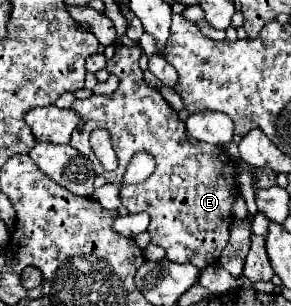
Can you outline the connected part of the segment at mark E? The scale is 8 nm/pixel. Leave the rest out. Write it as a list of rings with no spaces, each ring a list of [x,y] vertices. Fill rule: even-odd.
[[[120,46],[120,50],[116,50],[114,58],[110,58],[106,62],[106,70],[110,70],[112,74],[118,76],[120,84],[114,90],[114,94],[110,96],[90,96],[90,100],[74,100],[72,110],[80,116],[80,122],[76,126],[76,130],[72,132],[72,140],[70,146],[76,148],[78,152],[82,152],[84,156],[88,156],[94,162],[94,170],[100,176],[100,162],[94,156],[92,144],[90,144],[90,134],[96,128],[106,128],[110,132],[110,140],[112,140],[112,148],[118,156],[118,168],[114,172],[102,172],[102,176],[110,182],[110,184],[118,184],[120,186],[121,201],[128,212],[146,212],[150,216],[150,238],[152,244],[158,244],[166,250],[166,258],[170,262],[178,262],[178,264],[192,264],[200,270],[204,270],[210,264],[216,264],[220,258],[220,252],[224,250],[224,246],[228,244],[228,230],[230,230],[230,208],[236,196],[236,164],[226,156],[224,148],[216,148],[212,144],[204,144],[200,142],[198,146],[188,144],[188,140],[184,138],[184,124],[178,120],[178,114],[164,102],[164,98],[160,96],[158,90],[150,88],[144,80],[140,80],[140,68],[138,68],[138,60],[142,56],[142,48],[140,46]],[[146,150],[148,154],[152,154],[156,158],[156,172],[152,172],[144,182],[140,184],[130,184],[124,187],[124,172],[128,162],[132,160],[132,156],[136,152]]]

